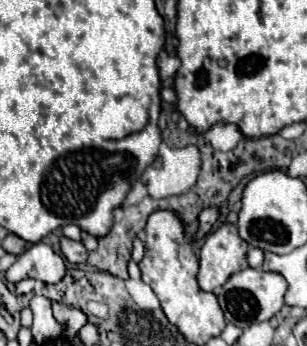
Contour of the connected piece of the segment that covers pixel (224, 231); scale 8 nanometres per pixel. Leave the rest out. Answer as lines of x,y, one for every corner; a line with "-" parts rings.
223,224
205,238
199,252
197,282
205,292
219,294
227,278
241,270
247,254
247,242
237,234
237,226

